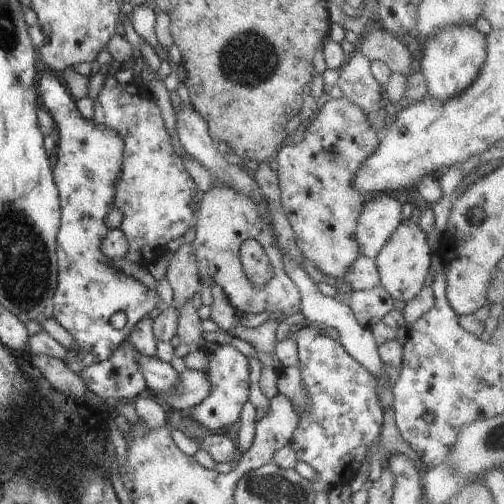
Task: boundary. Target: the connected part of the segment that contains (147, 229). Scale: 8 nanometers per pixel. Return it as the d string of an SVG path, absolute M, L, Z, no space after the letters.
M111 67L98 97L94 102L94 118L92 122L98 126L112 128L124 142L122 152L122 174L118 176L118 186L114 186L114 208L118 208L122 216L120 230L128 240L128 262L136 262L143 267L155 264L167 252L166 244L170 240L178 240L190 229L190 220L196 213L193 192L200 192L190 174L186 172L181 157L172 148L172 142L164 125L160 109L154 99L139 83L121 84L114 77L115 67Z

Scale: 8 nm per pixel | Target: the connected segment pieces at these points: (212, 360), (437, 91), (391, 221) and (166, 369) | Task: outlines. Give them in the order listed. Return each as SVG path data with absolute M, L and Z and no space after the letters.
M229 343L219 344L218 348L208 355L209 369L207 368L204 374L210 382L210 394L188 411L200 427L216 430L216 428L232 426L240 419L242 406L248 400L250 368L248 367L248 357Z
M475 25L444 28L438 34L426 38L424 45L424 56L418 61L417 68L426 78L430 98L438 102L446 102L448 98L454 98L468 90L470 82L474 82L484 61L487 60L487 36Z
M390 194L368 197L355 230L360 254L375 259L402 221L402 203L398 198Z
M138 350L138 364L140 364L140 370L149 390L156 390L160 394L162 392L168 394L170 390L176 390L178 372L170 363L162 362L158 356L150 358Z

